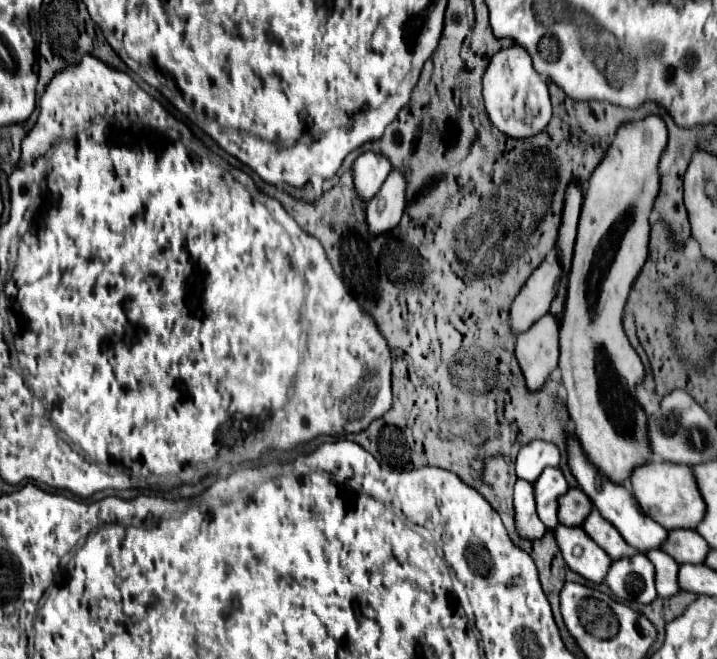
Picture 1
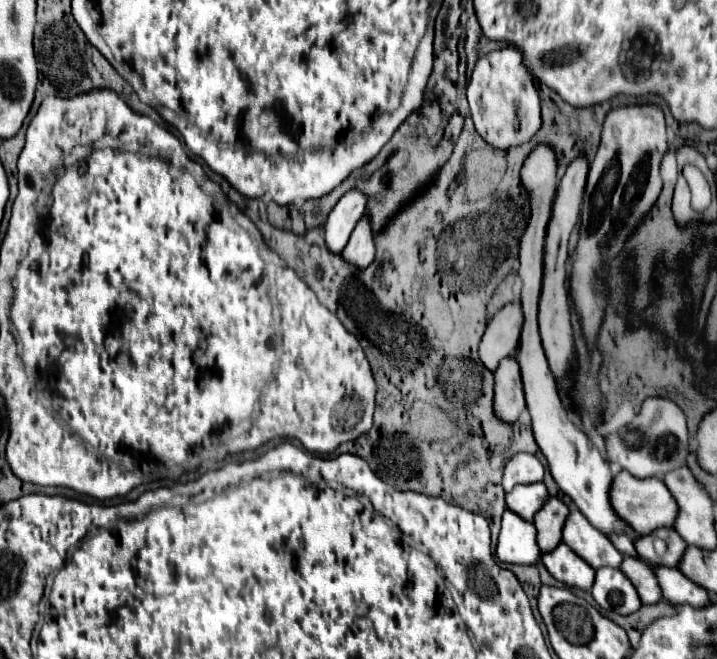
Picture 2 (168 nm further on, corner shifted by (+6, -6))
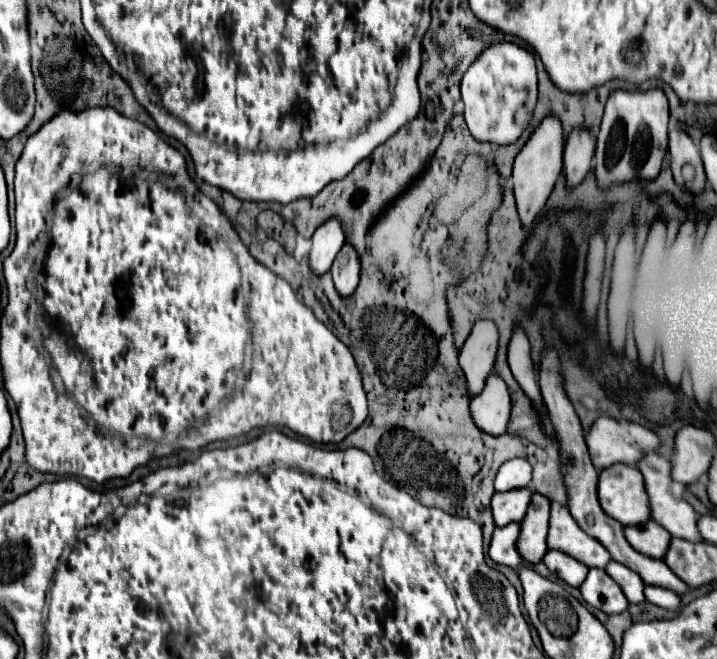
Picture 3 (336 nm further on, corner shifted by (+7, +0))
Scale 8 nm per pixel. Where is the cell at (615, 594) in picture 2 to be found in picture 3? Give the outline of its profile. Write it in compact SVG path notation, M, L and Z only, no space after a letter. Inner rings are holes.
M590 568L580 592L586 604L606 614L620 614L628 608L628 600L624 598L620 586L616 586L616 582L612 582L612 578L608 578L608 574L600 568Z

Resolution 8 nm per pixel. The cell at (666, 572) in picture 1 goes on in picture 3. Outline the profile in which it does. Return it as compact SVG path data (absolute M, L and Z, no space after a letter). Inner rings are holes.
M614 560L608 562L608 566L604 570L608 572L610 578L614 578L618 582L618 586L622 588L628 602L632 602L632 604L644 602L644 582L636 572L628 570L624 564L618 564Z

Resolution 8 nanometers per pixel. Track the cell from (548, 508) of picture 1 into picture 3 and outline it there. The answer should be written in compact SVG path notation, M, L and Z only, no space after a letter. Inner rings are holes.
M514 490L508 494L494 494L492 496L492 516L496 526L506 526L510 522L520 522L526 514L532 490Z

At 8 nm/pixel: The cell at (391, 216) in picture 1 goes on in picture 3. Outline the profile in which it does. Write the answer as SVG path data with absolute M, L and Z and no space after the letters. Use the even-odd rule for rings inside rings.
M344 244L344 248L340 250L330 268L330 274L340 298L348 298L354 294L352 290L356 290L360 280L360 258L350 244Z

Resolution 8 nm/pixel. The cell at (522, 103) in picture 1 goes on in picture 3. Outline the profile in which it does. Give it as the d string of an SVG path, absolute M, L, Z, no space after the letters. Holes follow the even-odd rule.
M512 42L494 44L484 50L484 54L480 54L480 58L476 58L476 62L472 62L472 66L466 70L460 90L466 104L464 118L470 134L478 142L498 146L514 144L526 130L538 98L534 54Z

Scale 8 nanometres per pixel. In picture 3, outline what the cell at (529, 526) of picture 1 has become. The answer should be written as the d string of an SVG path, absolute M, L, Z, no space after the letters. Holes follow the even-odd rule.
M516 522L494 530L490 550L488 550L488 556L494 564L504 564L504 566L510 566L510 568L518 568L522 564L522 558L516 550L518 530L520 530L520 526Z

